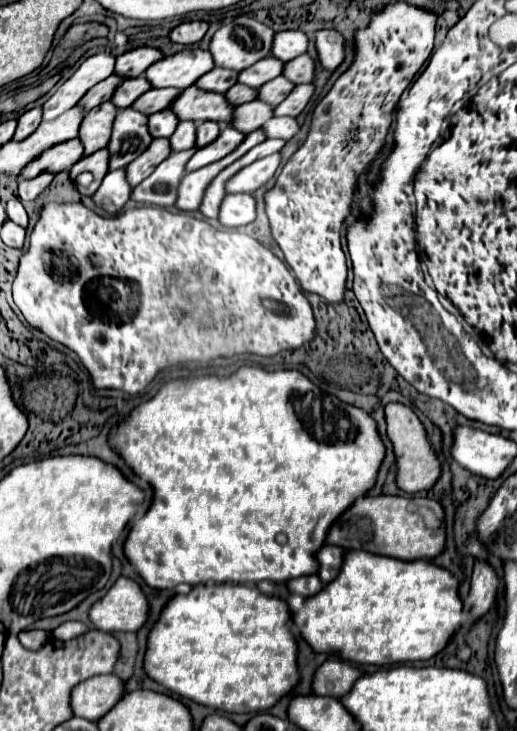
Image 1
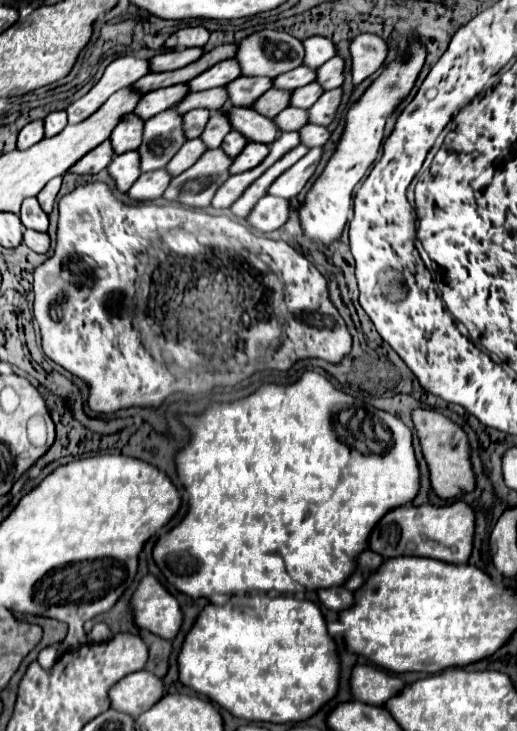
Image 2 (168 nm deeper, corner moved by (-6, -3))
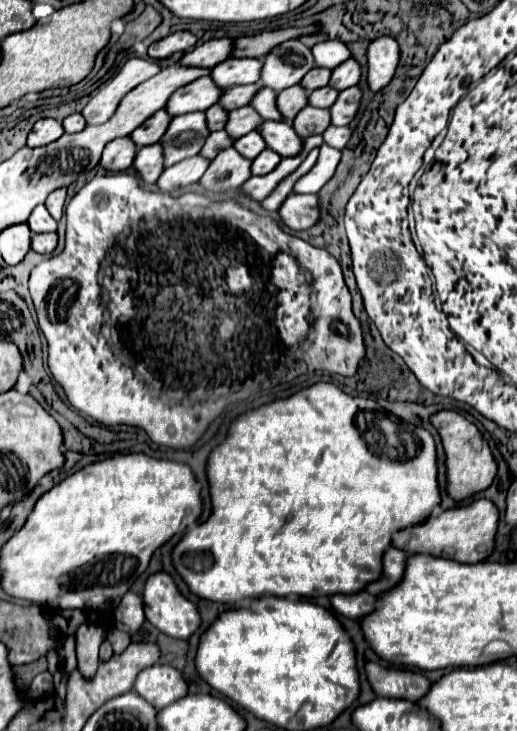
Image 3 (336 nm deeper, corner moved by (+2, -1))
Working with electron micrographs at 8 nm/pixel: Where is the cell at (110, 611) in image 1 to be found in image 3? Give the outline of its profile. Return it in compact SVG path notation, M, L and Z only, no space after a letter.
M164 572L148 576L142 600L146 620L166 636L188 638L200 624L198 608L178 592L174 580Z

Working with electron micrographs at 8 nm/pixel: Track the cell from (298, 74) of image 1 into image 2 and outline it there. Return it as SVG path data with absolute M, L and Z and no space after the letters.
M334 56L324 66L320 66L320 70L316 70L316 72L318 72L318 84L324 90L340 88L344 84L344 58Z

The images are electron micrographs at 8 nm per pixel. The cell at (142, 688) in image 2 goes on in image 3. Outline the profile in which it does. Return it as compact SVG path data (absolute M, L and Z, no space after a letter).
M154 664L138 674L132 690L158 710L182 698L186 694L186 684L182 674L172 666Z

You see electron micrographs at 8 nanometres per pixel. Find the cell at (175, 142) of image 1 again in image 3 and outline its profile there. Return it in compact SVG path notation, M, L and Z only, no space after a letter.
M242 106L242 108L228 112L224 132L232 138L238 138L240 134L248 134L248 132L256 130L256 126L260 126L260 122L264 122L264 118L260 118L250 106Z

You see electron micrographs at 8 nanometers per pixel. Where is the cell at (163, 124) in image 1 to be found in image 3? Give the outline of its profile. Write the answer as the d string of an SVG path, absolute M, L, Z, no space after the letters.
M210 106L208 110L204 110L204 114L206 114L206 126L208 126L208 130L222 130L224 128L226 110L222 106Z

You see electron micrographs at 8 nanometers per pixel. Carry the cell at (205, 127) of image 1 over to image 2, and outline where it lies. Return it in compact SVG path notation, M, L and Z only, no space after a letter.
M230 132L226 138L224 138L224 144L222 144L222 150L234 158L236 154L240 154L244 150L244 146L248 144L248 138L246 136L240 136L240 132Z

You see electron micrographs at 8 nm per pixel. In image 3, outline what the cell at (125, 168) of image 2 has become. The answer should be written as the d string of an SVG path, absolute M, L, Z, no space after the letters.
M152 144L152 146L142 146L132 162L132 168L136 170L138 178L144 184L152 184L156 182L160 170L164 170L164 164L160 162L160 146Z

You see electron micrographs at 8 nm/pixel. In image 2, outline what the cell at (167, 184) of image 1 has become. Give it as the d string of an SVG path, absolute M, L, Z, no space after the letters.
M222 148L206 152L200 162L172 180L170 188L164 192L164 200L194 208L210 206L216 188L220 188L220 184L224 184L224 180L230 176L230 162L232 158L226 156Z

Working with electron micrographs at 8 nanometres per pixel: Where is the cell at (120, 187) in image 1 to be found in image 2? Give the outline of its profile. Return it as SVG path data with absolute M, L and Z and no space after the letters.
M162 168L162 170L154 170L154 172L144 172L136 184L128 190L130 198L134 200L156 200L164 194L164 190L168 188L168 184L172 182L172 174Z

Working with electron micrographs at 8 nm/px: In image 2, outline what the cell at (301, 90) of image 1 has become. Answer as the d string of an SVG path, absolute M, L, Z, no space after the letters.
M342 88L324 92L324 94L320 96L320 100L308 110L312 122L322 124L322 126L332 124L332 122L336 120L336 112L338 112L338 108L340 108L340 102L342 102Z

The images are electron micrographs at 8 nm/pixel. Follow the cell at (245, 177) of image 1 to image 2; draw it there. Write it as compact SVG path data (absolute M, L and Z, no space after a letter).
M312 148L298 164L294 164L288 172L284 172L272 186L270 186L270 194L272 196L280 196L280 198L294 198L298 196L304 186L308 184L308 180L314 176L316 166L322 158L322 148Z

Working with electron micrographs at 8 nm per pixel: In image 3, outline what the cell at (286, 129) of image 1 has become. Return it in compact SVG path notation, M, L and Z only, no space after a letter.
M328 126L324 132L322 132L322 138L324 138L324 144L332 146L332 148L344 148L348 138L350 138L350 128L344 126L344 128L338 128L338 126Z

